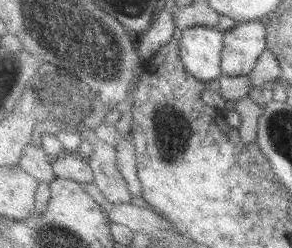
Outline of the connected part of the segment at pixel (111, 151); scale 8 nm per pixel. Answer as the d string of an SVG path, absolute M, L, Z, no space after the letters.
M90 123L82 125L75 131L86 141L92 143L93 154L89 157L88 163L92 166L97 188L103 193L105 199L110 203L125 204L132 201L132 194L128 191L128 185L118 165L116 165L116 148L118 145L110 145L96 138Z

